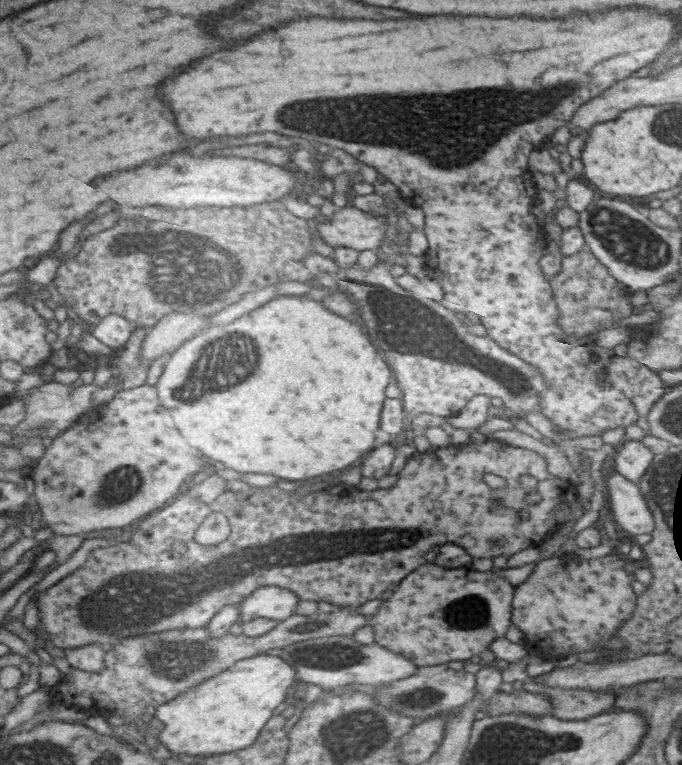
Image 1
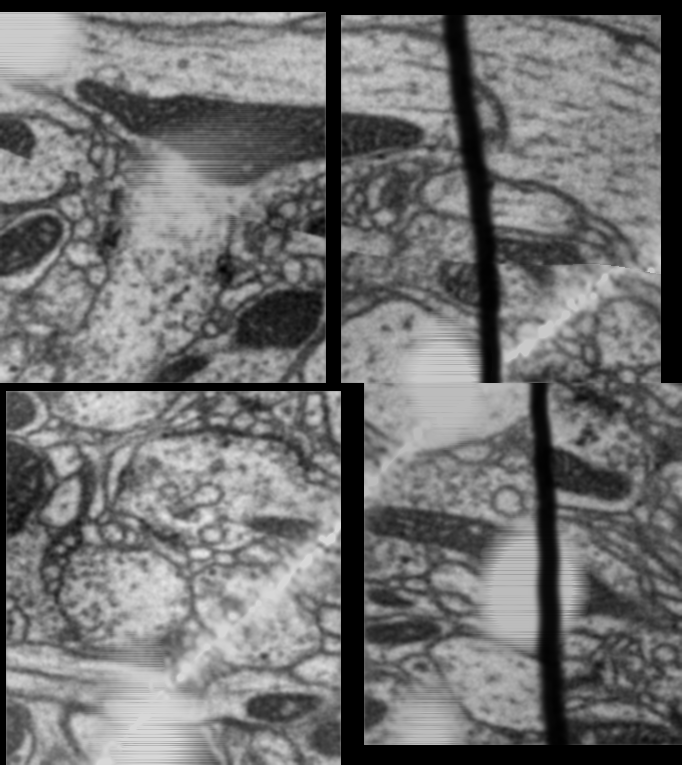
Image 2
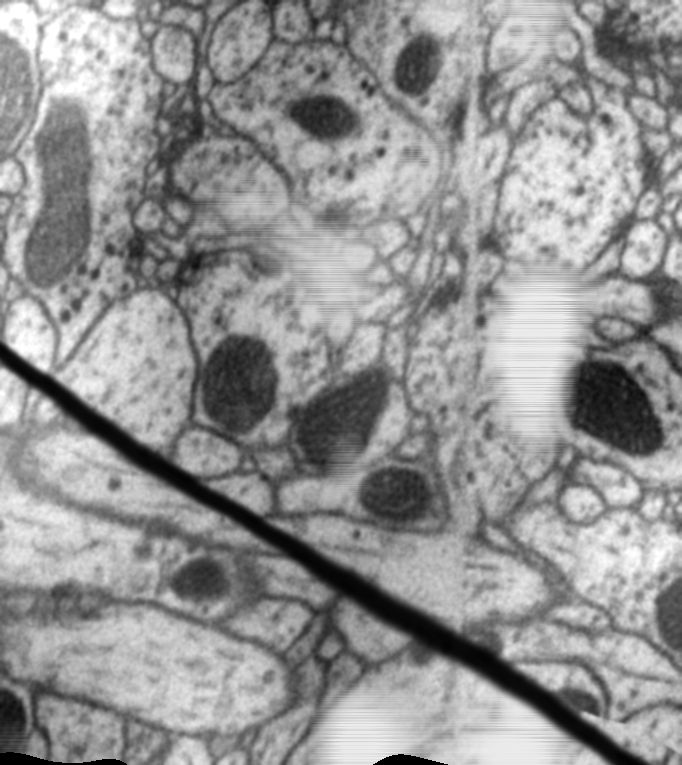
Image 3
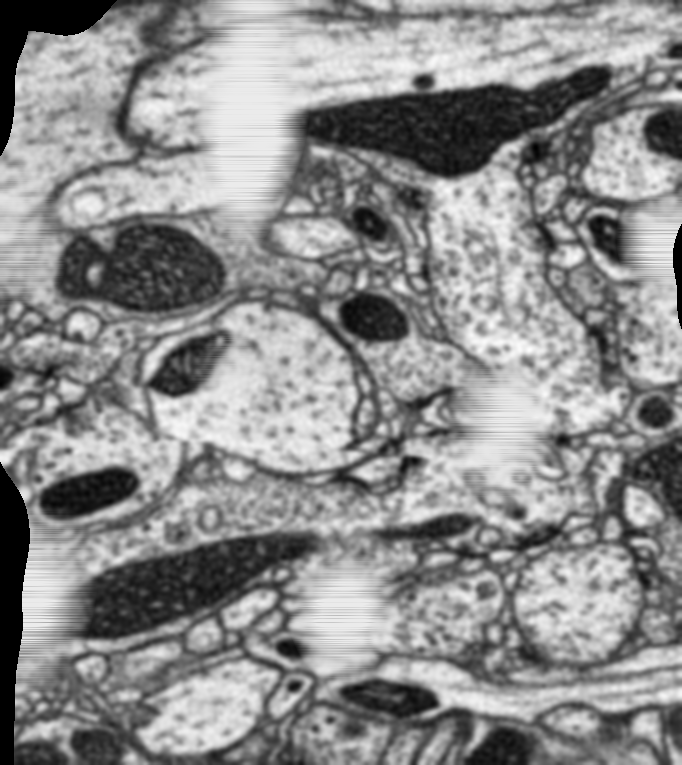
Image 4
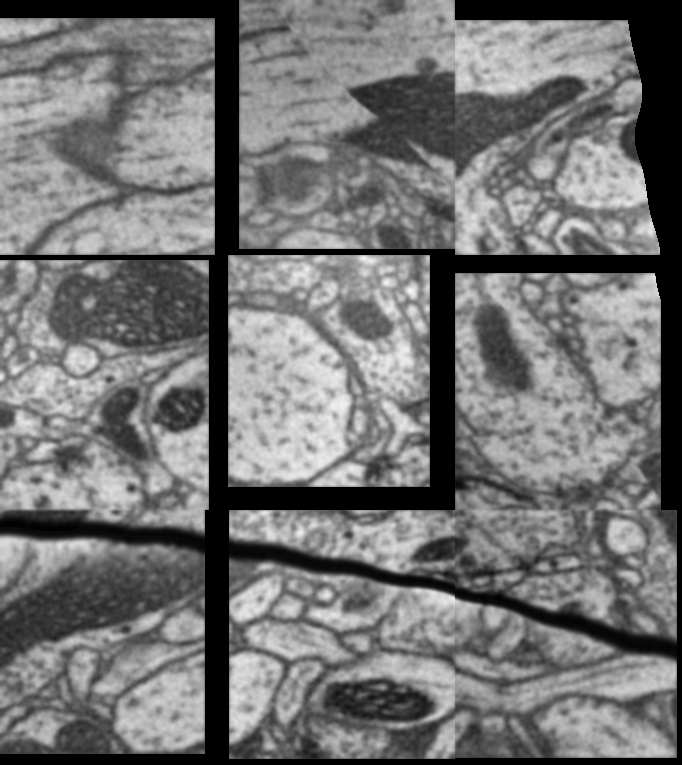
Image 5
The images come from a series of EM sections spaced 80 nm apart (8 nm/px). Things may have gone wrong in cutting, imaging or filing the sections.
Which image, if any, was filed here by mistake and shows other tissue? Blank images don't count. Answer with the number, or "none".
3

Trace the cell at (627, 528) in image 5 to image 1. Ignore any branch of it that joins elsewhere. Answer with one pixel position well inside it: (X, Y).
(629, 509)

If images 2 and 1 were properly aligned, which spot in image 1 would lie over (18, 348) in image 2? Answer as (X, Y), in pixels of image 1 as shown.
(629, 342)

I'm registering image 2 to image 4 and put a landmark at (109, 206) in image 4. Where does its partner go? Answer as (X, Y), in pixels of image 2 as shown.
(536, 221)

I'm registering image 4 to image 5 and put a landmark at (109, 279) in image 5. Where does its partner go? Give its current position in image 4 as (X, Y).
(111, 249)

